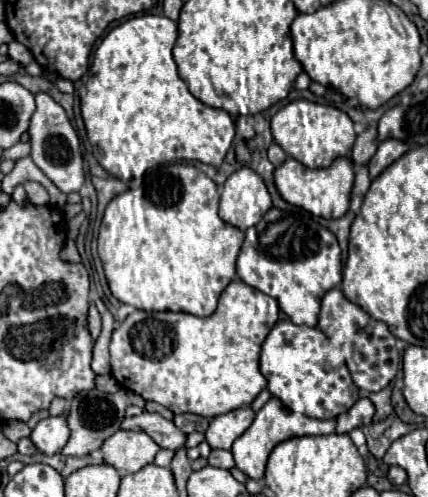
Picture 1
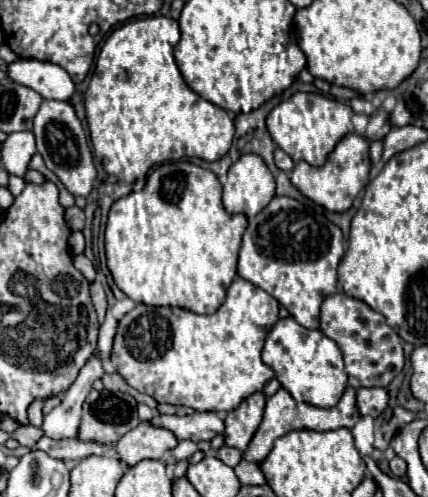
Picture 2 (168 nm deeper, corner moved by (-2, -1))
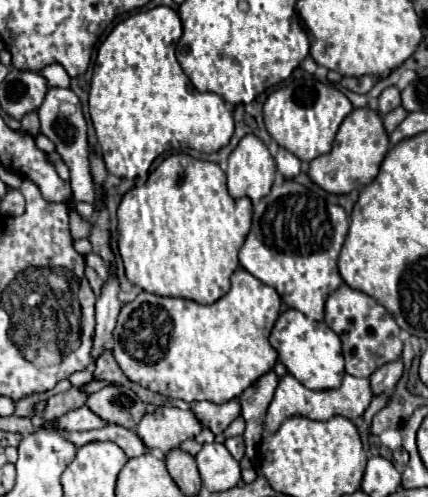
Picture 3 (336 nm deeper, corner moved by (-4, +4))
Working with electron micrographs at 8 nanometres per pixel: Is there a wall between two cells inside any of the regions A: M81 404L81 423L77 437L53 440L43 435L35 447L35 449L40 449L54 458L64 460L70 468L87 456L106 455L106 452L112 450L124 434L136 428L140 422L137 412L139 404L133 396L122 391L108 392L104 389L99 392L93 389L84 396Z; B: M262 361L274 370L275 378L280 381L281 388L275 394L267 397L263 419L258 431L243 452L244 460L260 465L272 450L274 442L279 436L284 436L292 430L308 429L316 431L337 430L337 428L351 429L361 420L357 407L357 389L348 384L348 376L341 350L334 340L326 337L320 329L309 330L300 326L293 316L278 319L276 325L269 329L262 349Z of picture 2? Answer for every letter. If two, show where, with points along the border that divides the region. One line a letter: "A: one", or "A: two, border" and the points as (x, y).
A: two, border (76, 437), (84, 441), (92, 440), (112, 443), (114, 445)
B: two, border (348, 384), (339, 400), (331, 407), (319, 407), (308, 403), (281, 388)

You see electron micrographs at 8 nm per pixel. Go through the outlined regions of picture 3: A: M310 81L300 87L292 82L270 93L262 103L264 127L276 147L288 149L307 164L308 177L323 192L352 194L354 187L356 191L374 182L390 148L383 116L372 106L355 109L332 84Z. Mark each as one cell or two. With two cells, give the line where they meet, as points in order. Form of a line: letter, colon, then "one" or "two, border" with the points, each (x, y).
A: two, border (354, 109), (339, 124), (330, 150), (312, 159), (307, 164)

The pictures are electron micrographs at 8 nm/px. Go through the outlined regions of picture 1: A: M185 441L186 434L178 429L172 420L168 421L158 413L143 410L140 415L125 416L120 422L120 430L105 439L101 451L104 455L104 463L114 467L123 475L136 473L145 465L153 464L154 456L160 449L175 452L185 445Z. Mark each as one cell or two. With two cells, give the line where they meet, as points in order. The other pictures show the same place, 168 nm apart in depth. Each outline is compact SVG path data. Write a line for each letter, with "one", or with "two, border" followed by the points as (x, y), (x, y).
A: two, border (120, 430), (145, 432), (160, 448)

